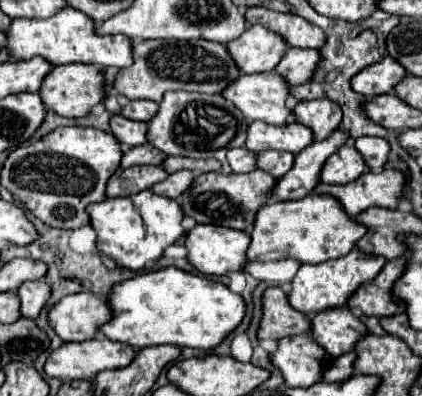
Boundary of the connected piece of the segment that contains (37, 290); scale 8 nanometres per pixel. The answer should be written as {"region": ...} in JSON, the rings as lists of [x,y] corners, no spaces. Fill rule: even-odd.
{"region":[[[26,281],[18,287],[18,297],[20,297],[20,313],[24,317],[36,319],[40,309],[46,305],[50,297],[50,285],[46,281]]]}

